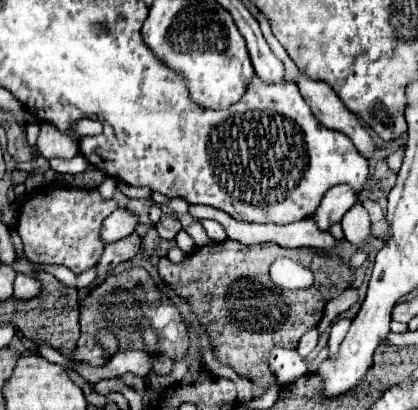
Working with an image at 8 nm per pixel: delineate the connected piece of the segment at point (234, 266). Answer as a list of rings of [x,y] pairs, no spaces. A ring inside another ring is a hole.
[[[231,239],[223,241],[221,245],[199,247],[179,265],[163,257],[159,259],[157,267],[161,279],[181,297],[189,299],[193,311],[199,315],[199,321],[207,327],[217,357],[231,365],[241,377],[247,377],[253,383],[269,385],[275,383],[275,377],[267,365],[269,351],[277,345],[297,349],[301,335],[321,321],[323,307],[331,299],[331,293],[333,297],[341,295],[353,281],[353,271],[349,265],[335,257],[319,255],[313,249],[283,249],[273,243],[241,245]],[[277,257],[291,257],[313,271],[317,287],[309,287],[309,291],[313,291],[317,297],[317,319],[307,319],[301,313],[301,307],[297,307],[297,301],[287,295],[291,291],[275,287],[269,279],[269,265]]]

